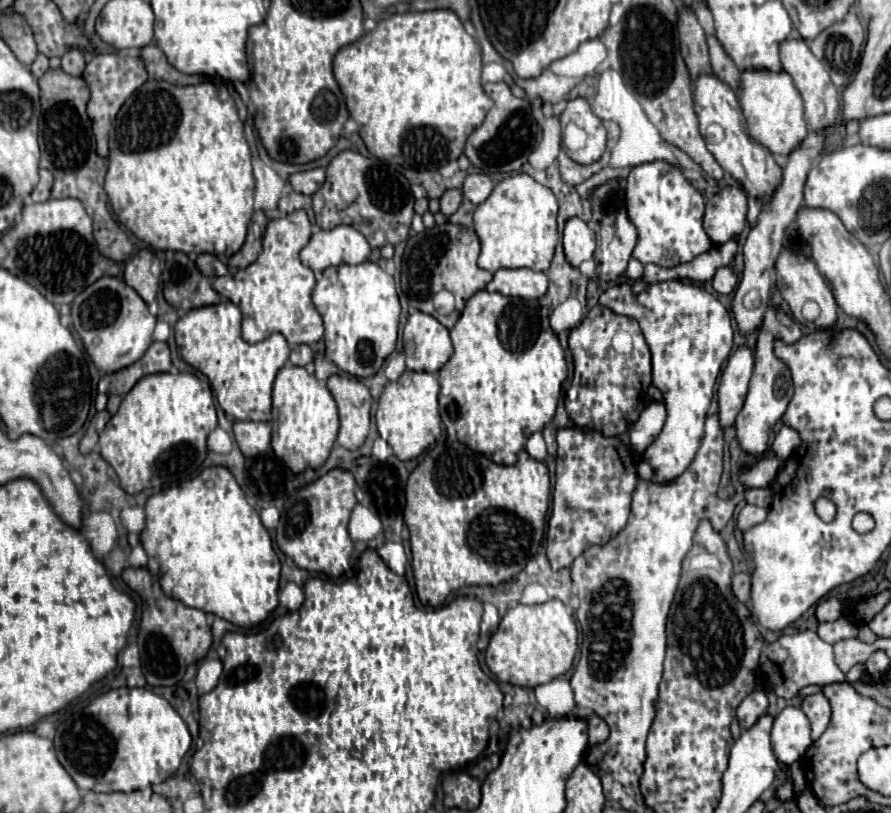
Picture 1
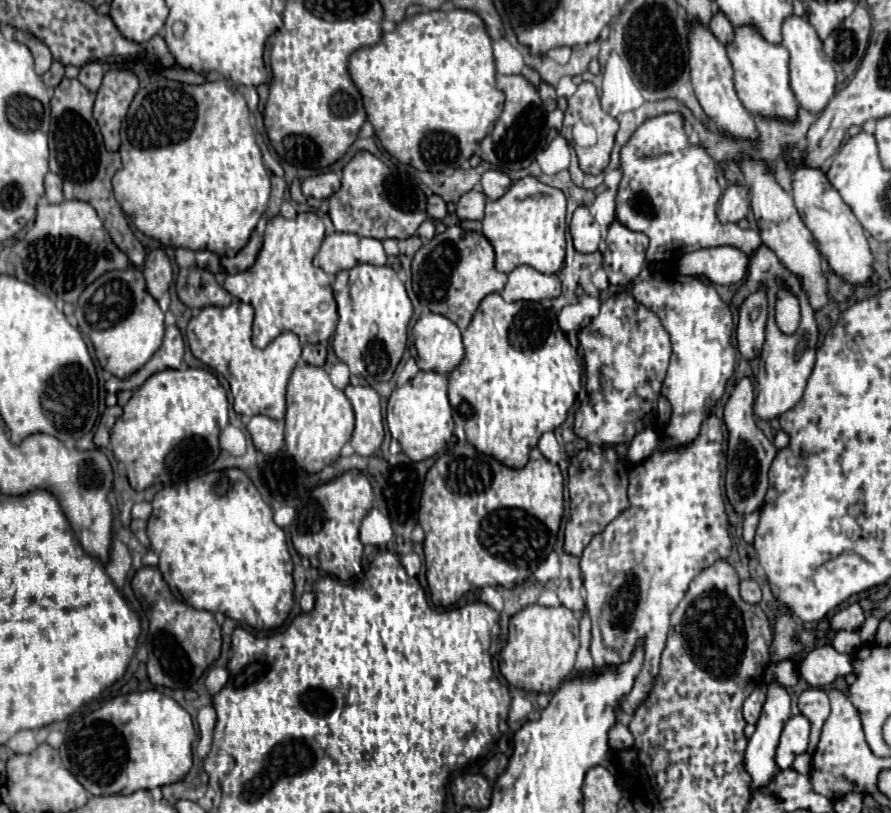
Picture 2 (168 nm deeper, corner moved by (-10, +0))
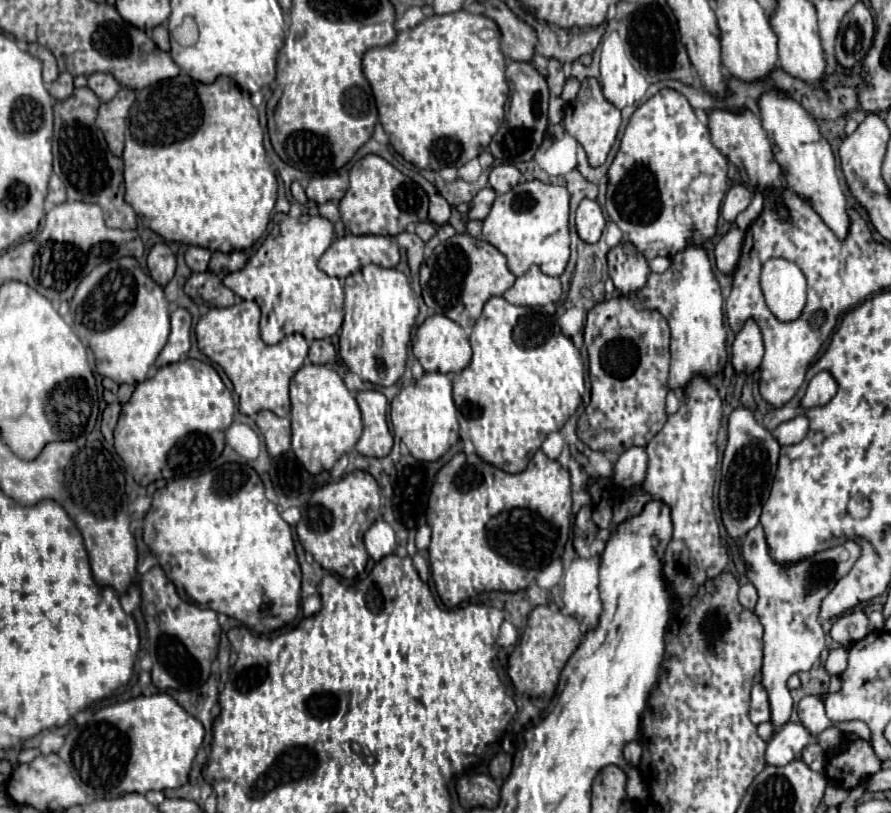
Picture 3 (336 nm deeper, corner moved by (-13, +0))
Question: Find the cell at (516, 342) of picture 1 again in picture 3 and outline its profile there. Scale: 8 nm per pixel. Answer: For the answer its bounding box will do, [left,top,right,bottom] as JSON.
[453,296,586,474]

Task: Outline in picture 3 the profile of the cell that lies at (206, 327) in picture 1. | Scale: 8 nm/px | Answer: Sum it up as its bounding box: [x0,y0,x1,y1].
[195,302,307,416]

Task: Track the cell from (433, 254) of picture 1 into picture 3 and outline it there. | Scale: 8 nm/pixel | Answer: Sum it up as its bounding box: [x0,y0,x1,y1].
[421,234,515,330]

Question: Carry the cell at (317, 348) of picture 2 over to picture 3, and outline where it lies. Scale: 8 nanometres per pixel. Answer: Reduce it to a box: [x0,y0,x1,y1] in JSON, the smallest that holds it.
[309,340,337,364]

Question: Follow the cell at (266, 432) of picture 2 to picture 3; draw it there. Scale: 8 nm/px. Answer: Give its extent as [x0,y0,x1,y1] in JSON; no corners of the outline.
[257,410,291,456]

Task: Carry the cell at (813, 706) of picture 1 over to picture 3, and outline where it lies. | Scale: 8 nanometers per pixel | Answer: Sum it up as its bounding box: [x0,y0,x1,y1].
[797,696,831,736]

